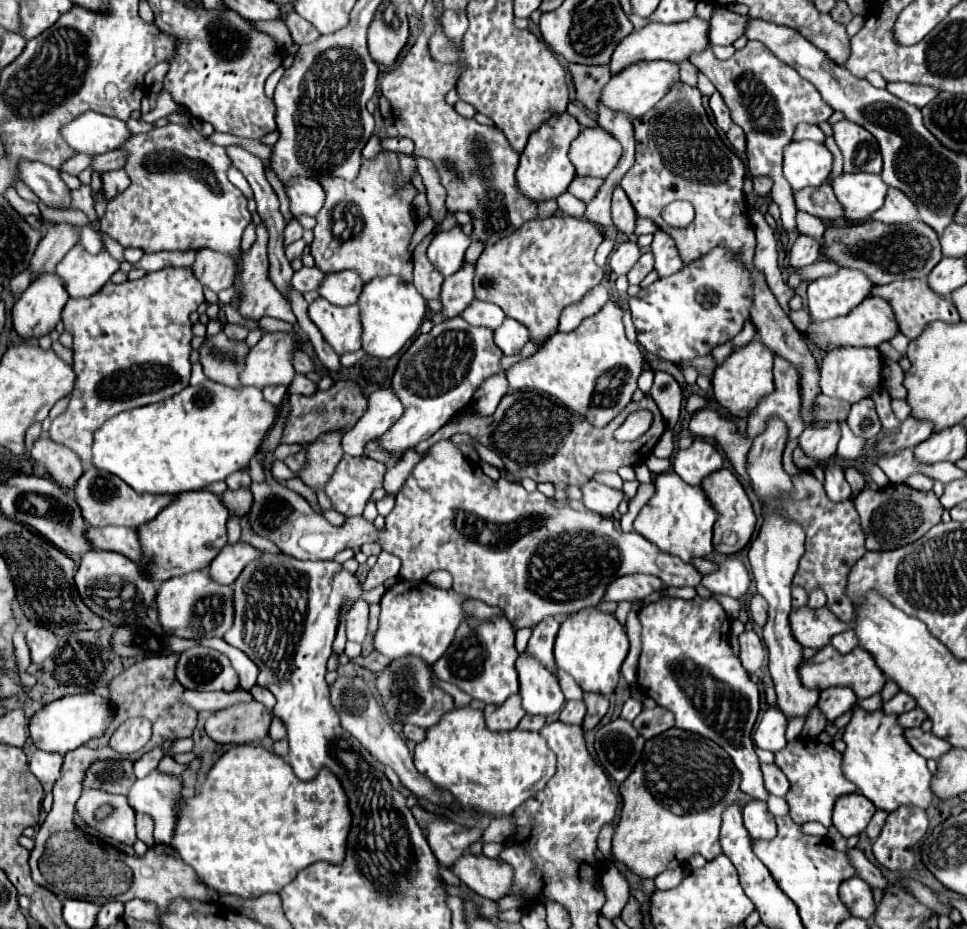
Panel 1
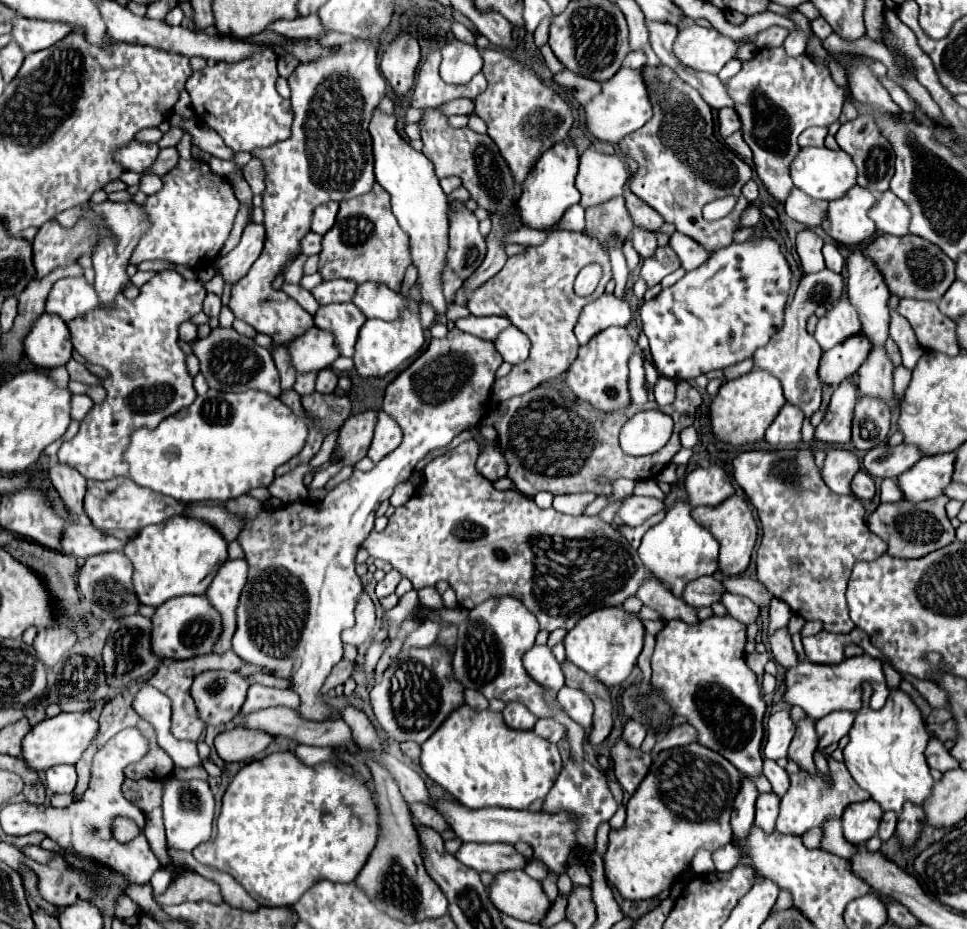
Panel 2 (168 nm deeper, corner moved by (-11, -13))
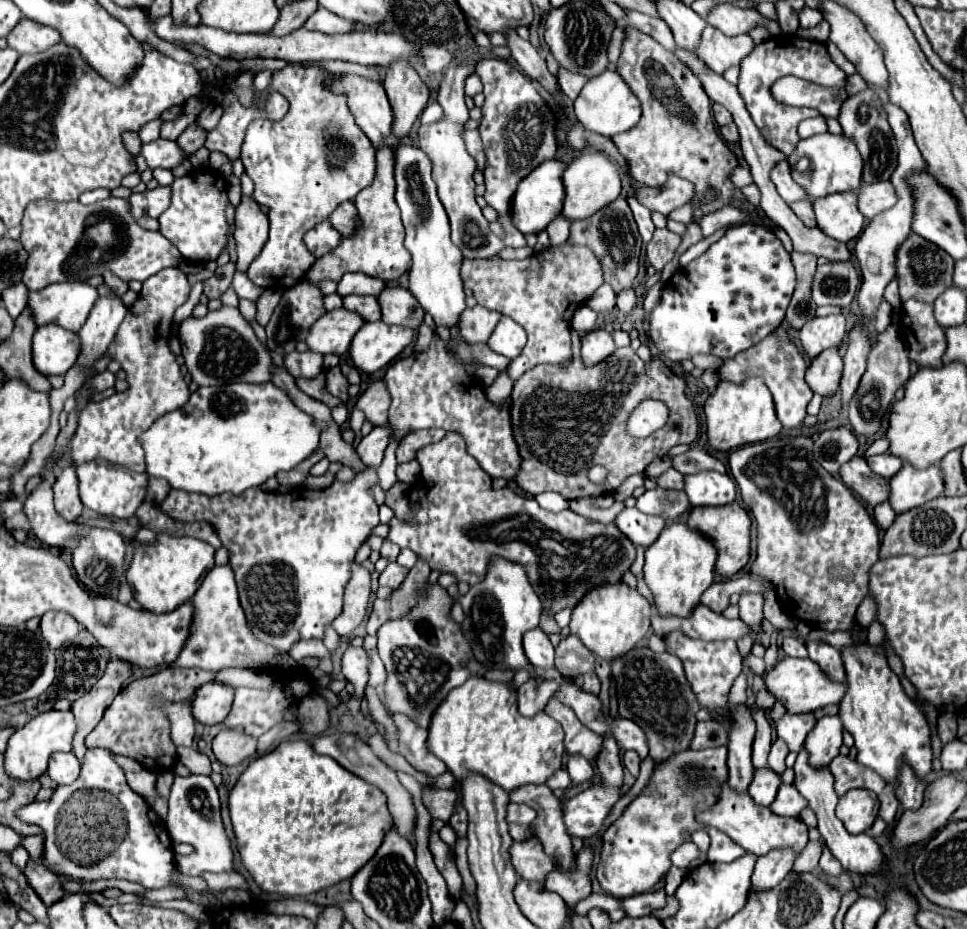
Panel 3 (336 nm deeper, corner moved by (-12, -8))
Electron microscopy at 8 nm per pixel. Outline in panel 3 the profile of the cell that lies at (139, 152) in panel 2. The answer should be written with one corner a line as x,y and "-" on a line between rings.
156,139
152,143
142,145
142,155
146,157
146,163
150,169
156,169
156,167
174,169
188,157
178,147
176,141
164,141
164,139

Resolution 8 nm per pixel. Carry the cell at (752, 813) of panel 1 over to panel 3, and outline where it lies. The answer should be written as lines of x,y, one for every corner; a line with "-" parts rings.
762,767
762,769
754,769
754,779
750,783
750,791
748,795
762,807
768,807
776,793
778,787
782,785
780,775
774,775
774,771
770,771
770,767

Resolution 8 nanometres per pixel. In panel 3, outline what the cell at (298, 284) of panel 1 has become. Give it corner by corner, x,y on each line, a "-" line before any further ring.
346,273
342,277
342,281
338,281
338,293
342,297
354,293
354,295
378,295
378,291
382,291
382,287
386,287
386,283
382,283
382,279
374,279
362,273

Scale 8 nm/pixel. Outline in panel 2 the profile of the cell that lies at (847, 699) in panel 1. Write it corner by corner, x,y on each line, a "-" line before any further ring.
831,712
825,718
817,720
817,734
819,734
819,748
825,748
833,742
839,742
851,728
855,714
853,712

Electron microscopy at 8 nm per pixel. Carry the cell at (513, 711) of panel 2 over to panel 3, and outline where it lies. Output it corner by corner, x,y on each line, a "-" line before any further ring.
526,681
518,687
518,711
526,717
536,715
546,707
548,699
554,695
556,689
558,683
538,683
538,687
534,687
534,683

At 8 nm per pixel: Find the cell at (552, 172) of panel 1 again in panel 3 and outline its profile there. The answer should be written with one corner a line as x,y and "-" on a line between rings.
552,159
536,167
526,179
522,179
522,183
518,185
518,191
514,193
512,211
510,211
510,217
514,219
514,225
518,227
518,231
522,231
524,235
540,233
548,227
550,221
554,221
560,215
562,201
564,201
564,185
562,185
564,169
566,165
562,161

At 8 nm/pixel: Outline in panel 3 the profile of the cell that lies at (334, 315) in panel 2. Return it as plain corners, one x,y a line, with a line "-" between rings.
346,295
344,307
360,313
366,321
380,319
380,303
376,295

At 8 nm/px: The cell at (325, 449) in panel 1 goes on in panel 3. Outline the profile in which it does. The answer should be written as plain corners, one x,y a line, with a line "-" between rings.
378,379
368,385
368,389
358,399
358,409
366,413
366,419
374,425
382,425
388,421
388,407
390,407
390,393
386,391
386,381

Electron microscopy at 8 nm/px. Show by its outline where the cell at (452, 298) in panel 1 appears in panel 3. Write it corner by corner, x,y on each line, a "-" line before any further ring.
480,59
476,65
476,73
484,83
486,103
482,107
482,123
480,137
486,153
486,193
484,199
490,207
494,207
500,215
500,223
506,231
506,247
524,247
524,235
510,221
510,203
518,189
518,183
534,171
540,163
554,159
556,153
556,137
554,137
554,113
542,101
532,81
502,59

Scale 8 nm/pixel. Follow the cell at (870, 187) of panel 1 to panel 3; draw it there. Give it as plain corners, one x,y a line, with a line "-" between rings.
856,191
834,193
822,199
814,199
812,205
818,229
824,235
846,243
862,233
866,219
858,211

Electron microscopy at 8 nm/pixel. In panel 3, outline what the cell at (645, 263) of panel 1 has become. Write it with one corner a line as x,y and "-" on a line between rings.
656,229
646,249
650,265
660,271
672,259
678,245
680,245
680,237
674,235
670,229

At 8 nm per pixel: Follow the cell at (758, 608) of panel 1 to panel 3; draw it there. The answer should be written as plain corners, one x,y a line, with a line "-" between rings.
784,637
782,649
784,649
784,653
786,653
788,657
808,657
806,643
800,641
800,639
794,639
794,637

